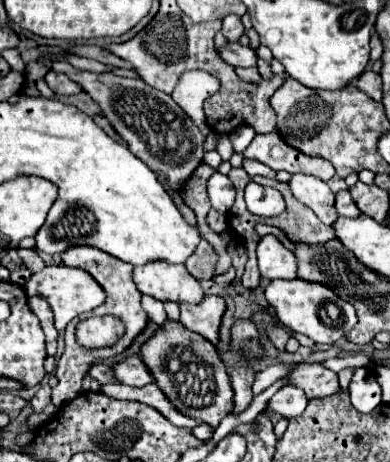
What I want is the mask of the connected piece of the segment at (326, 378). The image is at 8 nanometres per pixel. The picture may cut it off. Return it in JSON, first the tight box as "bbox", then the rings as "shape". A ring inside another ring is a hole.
{"bbox":[287,363,339,399],"shape":[[[287,363],[287,367],[291,367],[291,371],[287,373],[287,385],[303,389],[309,399],[327,397],[327,395],[333,395],[333,393],[339,391],[337,373],[327,369],[327,367],[323,367],[323,363]]]}

